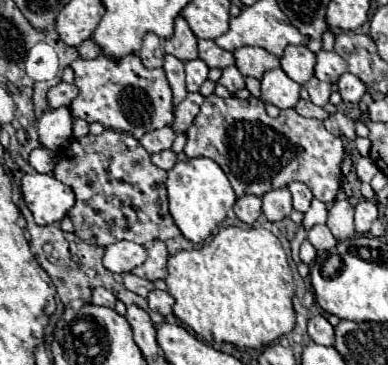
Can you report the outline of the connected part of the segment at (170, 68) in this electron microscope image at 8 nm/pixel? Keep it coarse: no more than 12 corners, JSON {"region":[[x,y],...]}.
{"region":[[166,54],[164,72],[174,92],[174,106],[186,98],[184,62]]}

